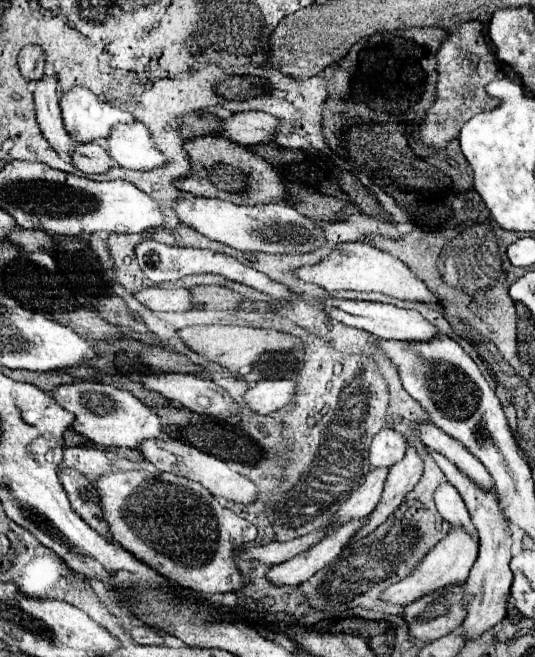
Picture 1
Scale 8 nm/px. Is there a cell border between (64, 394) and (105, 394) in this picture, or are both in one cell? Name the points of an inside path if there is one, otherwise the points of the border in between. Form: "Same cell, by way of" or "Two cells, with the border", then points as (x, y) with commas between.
Same cell, by way of (86, 387)

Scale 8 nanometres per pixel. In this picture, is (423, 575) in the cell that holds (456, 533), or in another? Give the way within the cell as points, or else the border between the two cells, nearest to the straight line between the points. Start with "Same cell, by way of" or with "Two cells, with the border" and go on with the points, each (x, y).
Same cell, by way of (446, 558)

